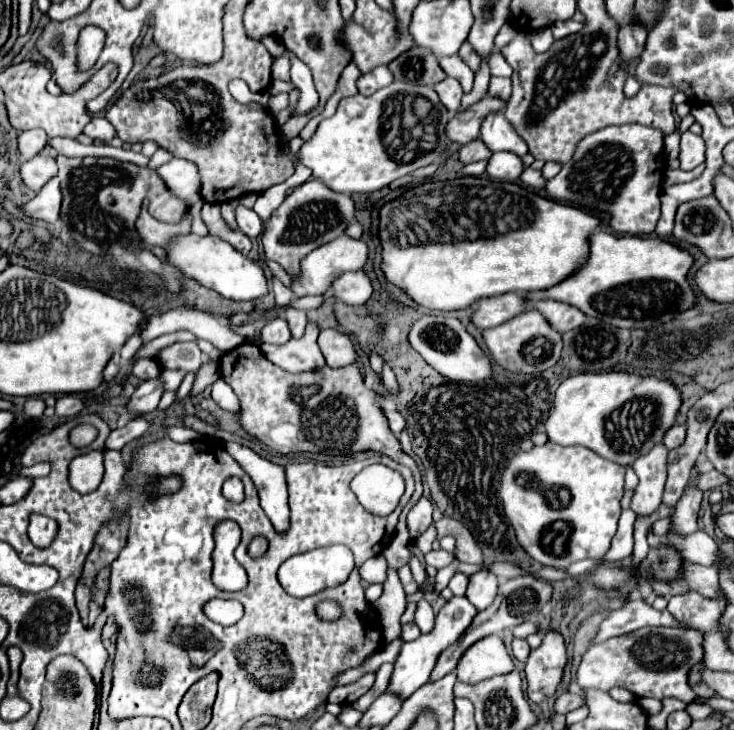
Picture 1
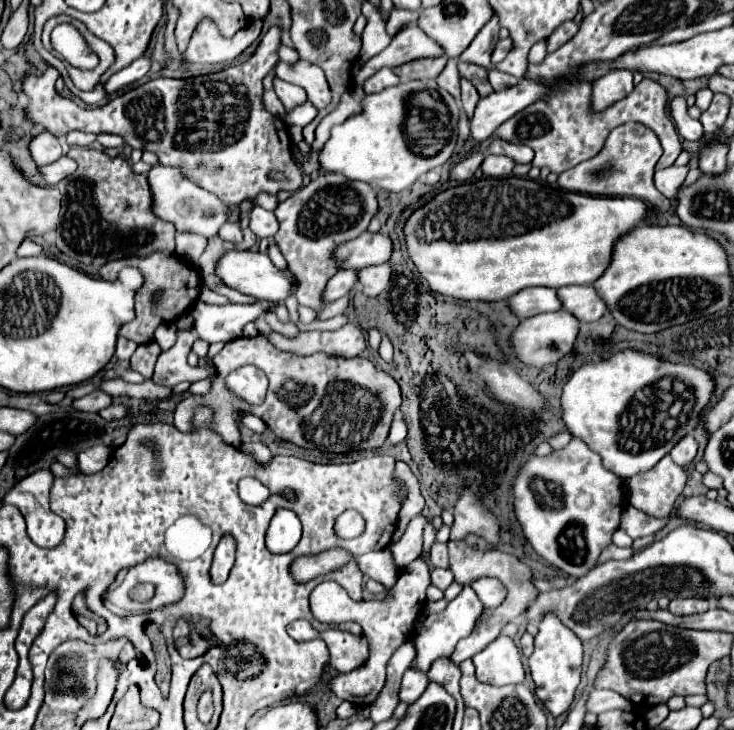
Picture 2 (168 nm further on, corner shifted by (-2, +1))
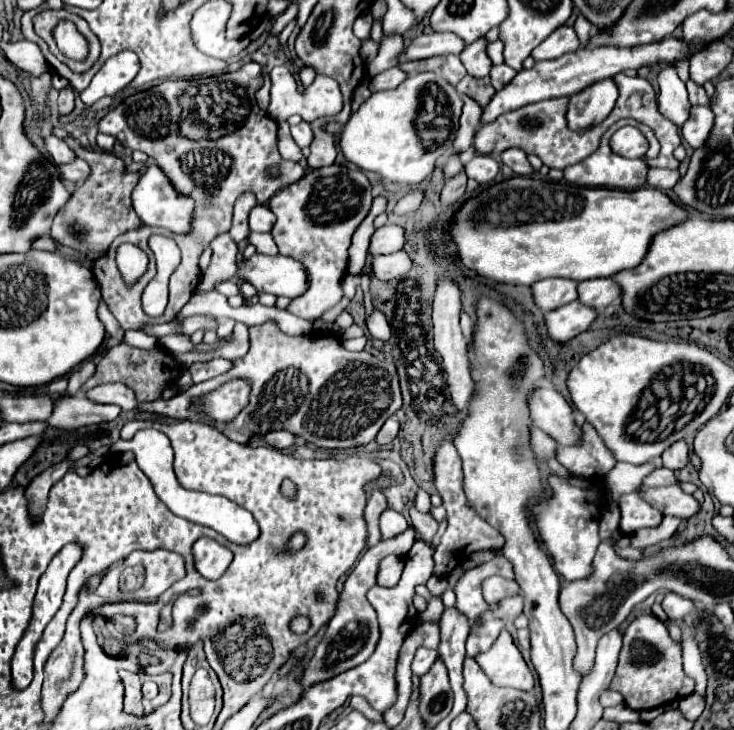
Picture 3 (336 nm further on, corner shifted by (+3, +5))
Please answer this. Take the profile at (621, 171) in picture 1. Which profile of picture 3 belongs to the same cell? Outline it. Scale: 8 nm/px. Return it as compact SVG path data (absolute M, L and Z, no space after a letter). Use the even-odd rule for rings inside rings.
M618 120L618 122L612 124L612 126L608 128L608 132L602 136L602 142L600 142L598 150L596 150L594 154L590 154L584 162L578 162L578 164L566 168L566 170L564 170L564 178L566 178L570 184L578 184L578 186L606 186L606 188L622 188L622 190L632 190L632 188L644 186L644 184L646 184L648 166L646 166L642 160L628 160L628 158L622 158L622 156L616 156L616 154L612 154L610 146L608 146L610 136L612 136L618 128L622 128L622 126L634 126L634 128L638 128L638 130L648 138L648 142L650 142L650 148L648 148L646 156L648 156L648 158L656 158L656 156L658 156L660 144L658 144L654 132L652 132L648 126L640 124L638 120Z

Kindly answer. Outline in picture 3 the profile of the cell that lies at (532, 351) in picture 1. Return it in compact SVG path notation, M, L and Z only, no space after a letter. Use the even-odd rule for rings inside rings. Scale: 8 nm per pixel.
M574 300L574 302L560 306L546 314L548 334L556 342L568 342L574 336L578 336L580 332L588 330L590 324L596 320L596 316L598 316L598 312L594 308L584 306L578 300Z

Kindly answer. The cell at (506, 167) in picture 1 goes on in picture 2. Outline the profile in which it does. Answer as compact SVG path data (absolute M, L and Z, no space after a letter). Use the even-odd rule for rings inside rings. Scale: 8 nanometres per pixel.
M495 154L485 156L485 160L481 164L483 174L489 176L489 178L505 178L505 176L511 176L513 174L513 168L515 168L515 160L511 160L509 156L495 156Z

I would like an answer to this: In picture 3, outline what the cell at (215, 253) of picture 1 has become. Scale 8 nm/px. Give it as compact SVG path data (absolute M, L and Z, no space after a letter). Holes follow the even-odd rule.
M256 254L250 260L242 260L238 276L254 284L258 292L270 292L274 296L298 298L308 288L308 272L304 264L286 256Z

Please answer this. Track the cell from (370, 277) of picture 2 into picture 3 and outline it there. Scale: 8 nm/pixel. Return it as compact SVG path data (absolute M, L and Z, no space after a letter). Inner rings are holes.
M400 250L390 256L376 256L372 264L372 274L380 280L392 280L404 276L412 270L412 258L406 250Z

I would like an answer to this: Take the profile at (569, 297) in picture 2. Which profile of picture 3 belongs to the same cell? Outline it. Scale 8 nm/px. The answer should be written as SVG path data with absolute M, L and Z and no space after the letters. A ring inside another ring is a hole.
M594 278L578 284L578 300L598 310L604 310L620 296L622 296L622 290L612 278Z

